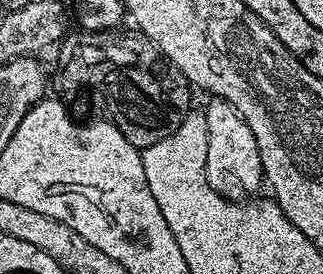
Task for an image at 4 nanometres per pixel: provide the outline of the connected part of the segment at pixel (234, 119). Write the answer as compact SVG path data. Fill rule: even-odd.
M219 99L209 100L209 105L202 109L204 118L206 119L206 167L204 168L204 178L210 183L210 187L214 191L218 191L223 197L229 201L241 202L251 198L265 184L264 168L262 167L262 155L258 151L258 139L254 139L254 131L250 131L250 127L246 127L246 123L242 119L242 115L238 115L238 111L230 103Z

